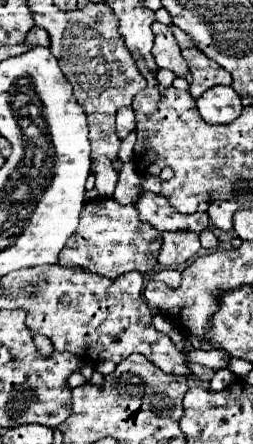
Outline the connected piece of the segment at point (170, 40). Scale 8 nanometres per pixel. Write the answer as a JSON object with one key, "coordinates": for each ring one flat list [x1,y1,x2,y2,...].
{"coordinates":[[154,21,152,23,152,31,156,35,154,47,152,47,152,55,156,59,156,65,162,67,162,69,172,71,176,77,186,77,186,73,190,69,188,69,186,59,180,55,180,47,178,47,170,27]]}

